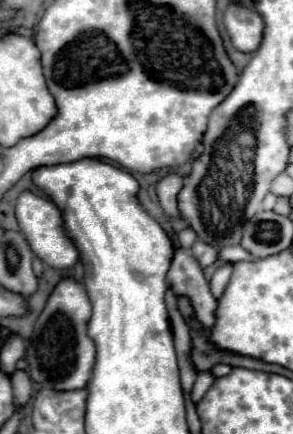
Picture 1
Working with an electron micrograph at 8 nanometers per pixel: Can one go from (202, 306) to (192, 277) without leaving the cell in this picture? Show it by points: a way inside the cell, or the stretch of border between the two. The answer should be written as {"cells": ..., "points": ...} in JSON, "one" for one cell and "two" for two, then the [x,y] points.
{"cells":"one","points":[[201,290]]}

